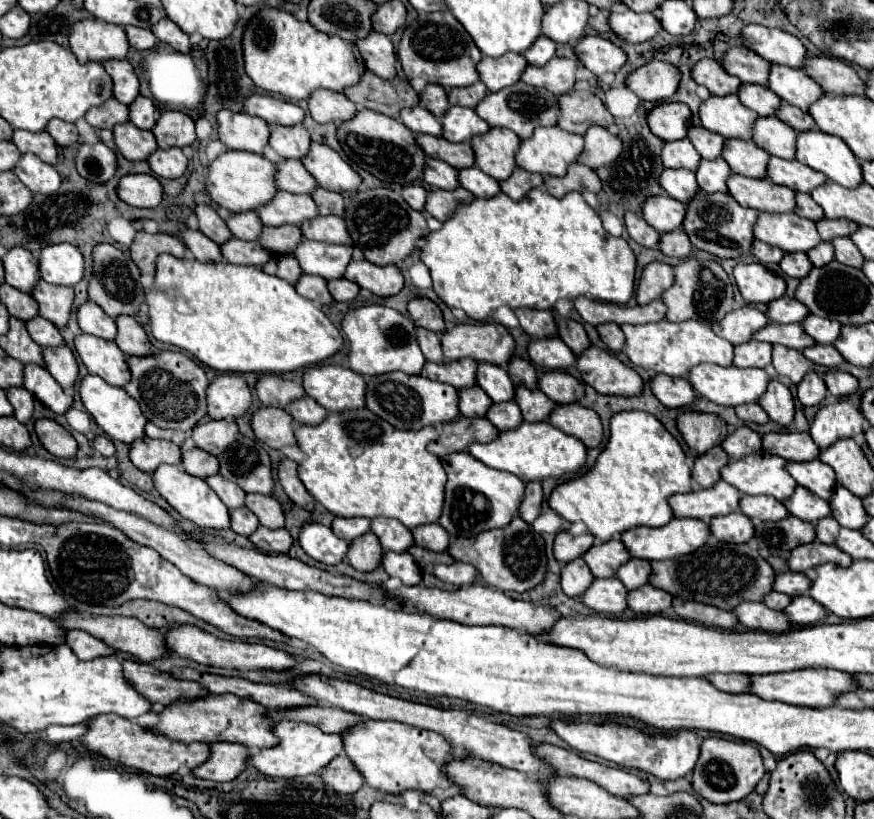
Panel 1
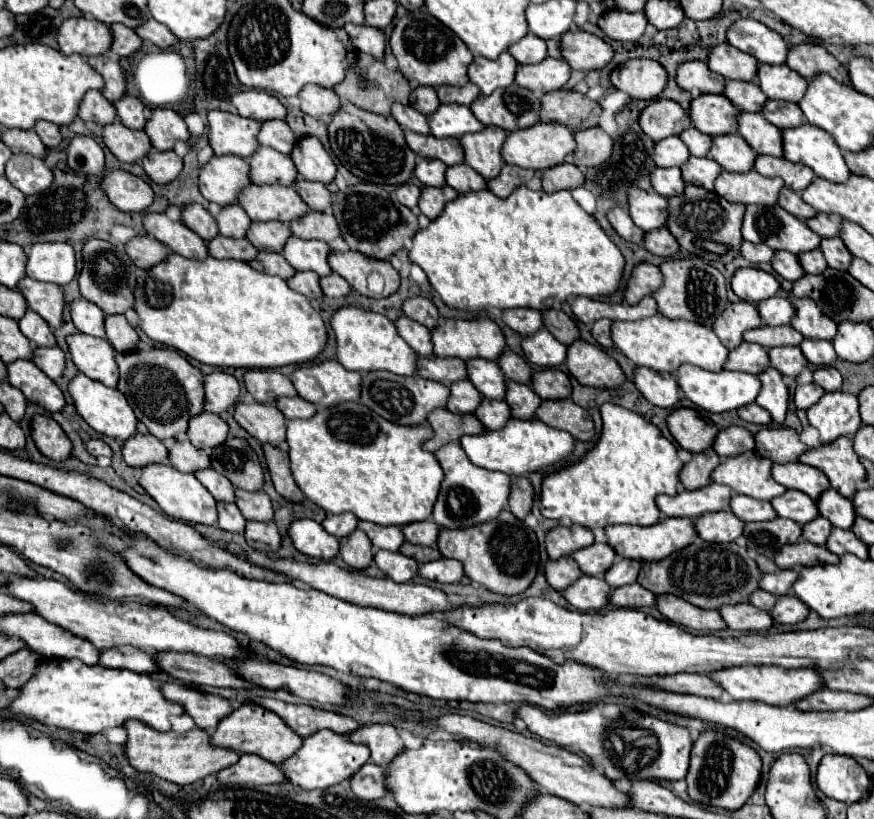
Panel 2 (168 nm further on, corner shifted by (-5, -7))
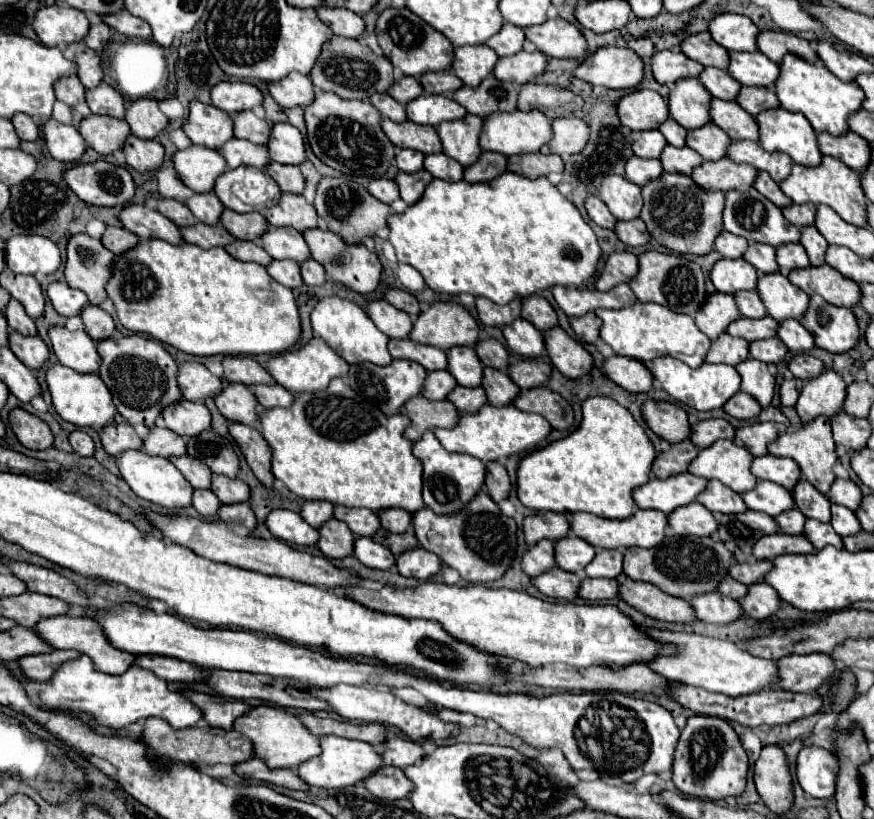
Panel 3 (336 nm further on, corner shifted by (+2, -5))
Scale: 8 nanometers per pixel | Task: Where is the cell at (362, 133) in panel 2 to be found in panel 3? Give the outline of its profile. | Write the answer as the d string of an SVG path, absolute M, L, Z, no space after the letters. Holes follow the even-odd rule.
M315 92L315 98L303 110L307 140L313 154L327 166L345 176L381 178L395 158L395 146L383 134L379 122L381 114L365 100L345 100L331 92Z

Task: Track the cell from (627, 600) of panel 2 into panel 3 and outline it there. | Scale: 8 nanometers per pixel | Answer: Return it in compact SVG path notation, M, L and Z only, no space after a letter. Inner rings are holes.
M583 578L577 590L579 598L585 600L609 600L609 598L619 598L619 590L617 590L617 580L609 580L609 578Z

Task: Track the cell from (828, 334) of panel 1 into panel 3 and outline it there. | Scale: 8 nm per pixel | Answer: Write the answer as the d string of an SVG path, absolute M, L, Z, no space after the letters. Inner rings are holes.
M781 272L761 274L757 280L757 294L763 298L763 304L775 320L783 318L801 318L809 306L809 296L793 286Z

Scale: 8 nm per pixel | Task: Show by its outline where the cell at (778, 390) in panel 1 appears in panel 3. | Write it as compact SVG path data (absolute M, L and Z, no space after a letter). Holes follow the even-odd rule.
M747 358L735 366L741 376L741 390L751 394L763 408L771 404L775 392L775 376L769 372L765 362Z

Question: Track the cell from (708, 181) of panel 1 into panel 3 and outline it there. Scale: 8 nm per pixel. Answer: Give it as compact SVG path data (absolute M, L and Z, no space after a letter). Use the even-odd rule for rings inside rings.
M665 146L663 148L663 154L659 156L661 164L663 164L663 170L667 172L679 172L679 174L691 174L691 170L699 164L699 154L695 154L695 150L683 146L683 148L677 148L677 146Z

